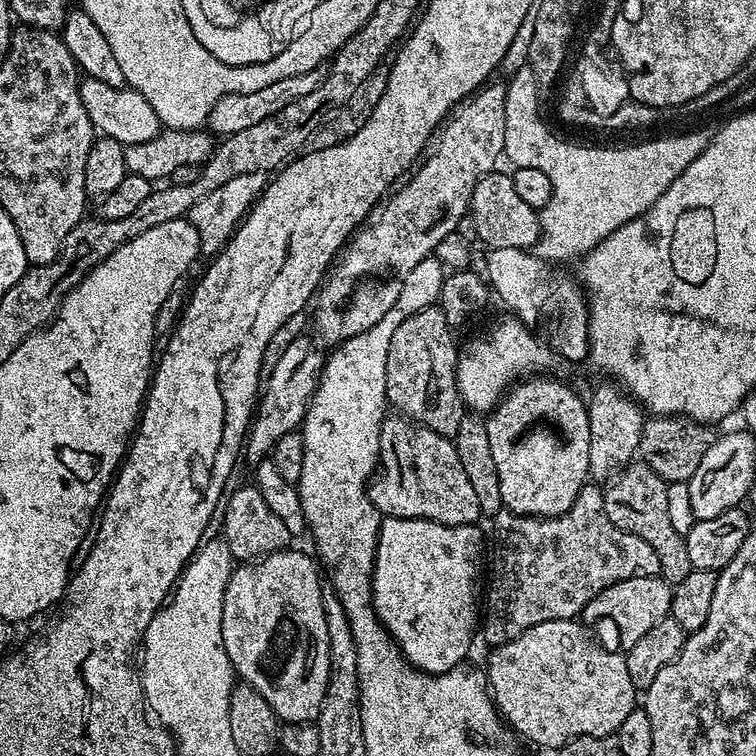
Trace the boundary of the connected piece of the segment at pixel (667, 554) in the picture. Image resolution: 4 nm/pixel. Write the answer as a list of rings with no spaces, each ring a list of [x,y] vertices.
[[[633,462],[622,471],[604,488],[604,501],[606,502],[606,514],[610,514],[610,522],[618,526],[618,530],[632,532],[642,542],[649,544],[658,554],[658,566],[660,575],[671,585],[682,582],[686,574],[694,569],[690,562],[690,554],[686,550],[685,536],[674,530],[670,522],[670,513],[666,502],[669,483],[663,480],[650,466],[643,462]]]

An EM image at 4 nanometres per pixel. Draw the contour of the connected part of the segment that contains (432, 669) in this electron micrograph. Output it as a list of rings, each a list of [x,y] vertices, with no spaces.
[[[390,516],[381,519],[380,537],[378,538],[378,546],[374,549],[374,557],[376,559],[376,567],[372,573],[370,581],[370,589],[372,588],[372,597],[370,603],[376,610],[380,623],[388,629],[388,633],[392,635],[393,640],[404,653],[409,664],[414,668],[419,668],[422,672],[430,672],[433,676],[449,672],[451,668],[461,667],[465,663],[464,660],[468,656],[468,651],[472,648],[472,639],[478,636],[478,617],[482,612],[482,580],[480,584],[480,551],[485,551],[486,536],[479,532],[476,524],[463,524],[462,526],[446,526],[438,522],[430,522],[429,520],[403,520],[397,516]]]

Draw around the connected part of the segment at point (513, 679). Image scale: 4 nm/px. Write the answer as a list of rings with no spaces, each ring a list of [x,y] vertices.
[[[576,620],[538,622],[518,638],[491,649],[486,663],[488,686],[496,711],[520,736],[540,748],[559,750],[565,742],[579,736],[611,736],[622,721],[638,707],[638,689],[630,682],[623,651],[607,652],[595,644]]]

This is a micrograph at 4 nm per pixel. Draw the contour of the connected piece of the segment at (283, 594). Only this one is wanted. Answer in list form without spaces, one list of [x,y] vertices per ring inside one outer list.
[[[292,551],[275,552],[263,560],[233,567],[222,602],[222,642],[226,646],[233,673],[243,683],[254,686],[262,698],[266,698],[277,720],[306,724],[315,721],[326,698],[330,678],[330,646],[322,606],[321,569],[311,555],[308,557],[304,552]]]

